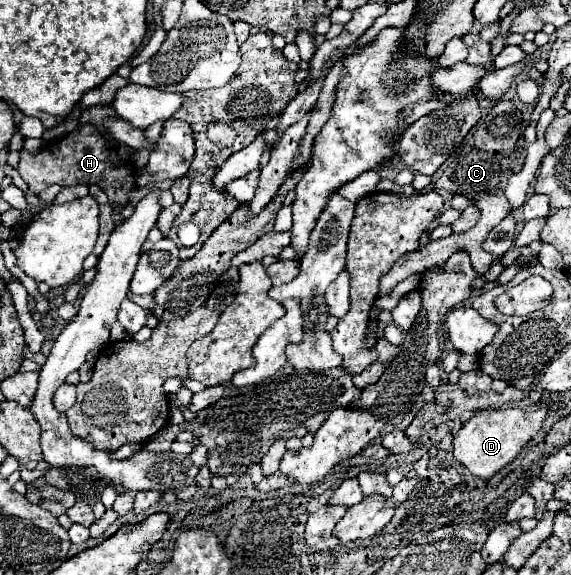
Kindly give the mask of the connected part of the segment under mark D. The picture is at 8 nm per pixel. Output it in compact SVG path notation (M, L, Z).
M546 406L536 410L520 410L520 408L498 408L498 410L476 410L470 420L462 424L458 434L454 436L454 452L458 452L458 462L462 462L474 476L488 480L508 462L512 462L520 448L530 442L536 432L542 428L546 418Z

